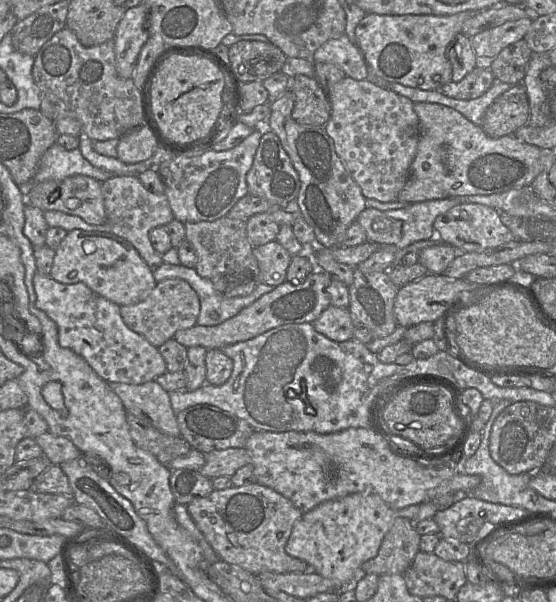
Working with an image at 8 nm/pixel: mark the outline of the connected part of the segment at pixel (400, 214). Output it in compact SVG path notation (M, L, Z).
M453 199L430 200L412 203L401 209L388 210L385 213L402 223L402 238L395 245L378 245L378 249L398 249L417 242L429 240L435 236L434 220L440 214L447 212L452 207L459 205L459 201Z

